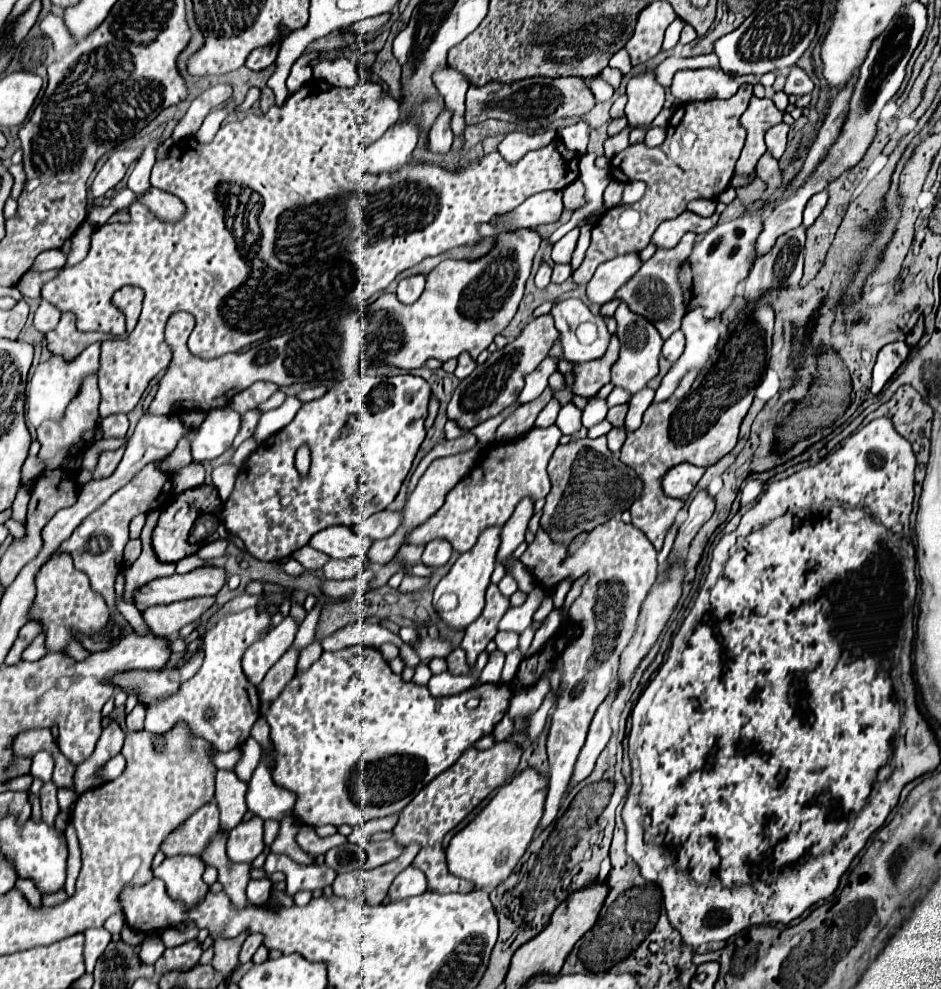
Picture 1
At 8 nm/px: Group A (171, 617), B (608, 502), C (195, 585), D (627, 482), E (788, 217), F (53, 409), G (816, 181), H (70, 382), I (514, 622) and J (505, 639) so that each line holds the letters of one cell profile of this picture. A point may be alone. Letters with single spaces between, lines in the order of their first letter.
A
B D
C
E G
F H
I
J

